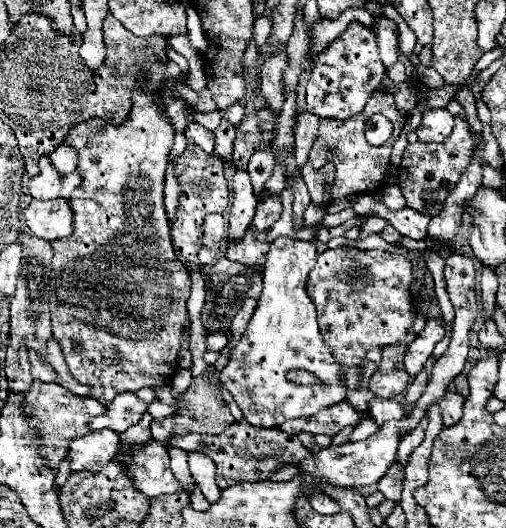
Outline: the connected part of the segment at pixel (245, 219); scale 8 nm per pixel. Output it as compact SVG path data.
M235 171L233 203L231 203L231 209L229 209L229 231L227 231L227 241L229 243L237 243L245 237L247 229L251 227L257 203L259 201L253 193L249 175L245 171Z

